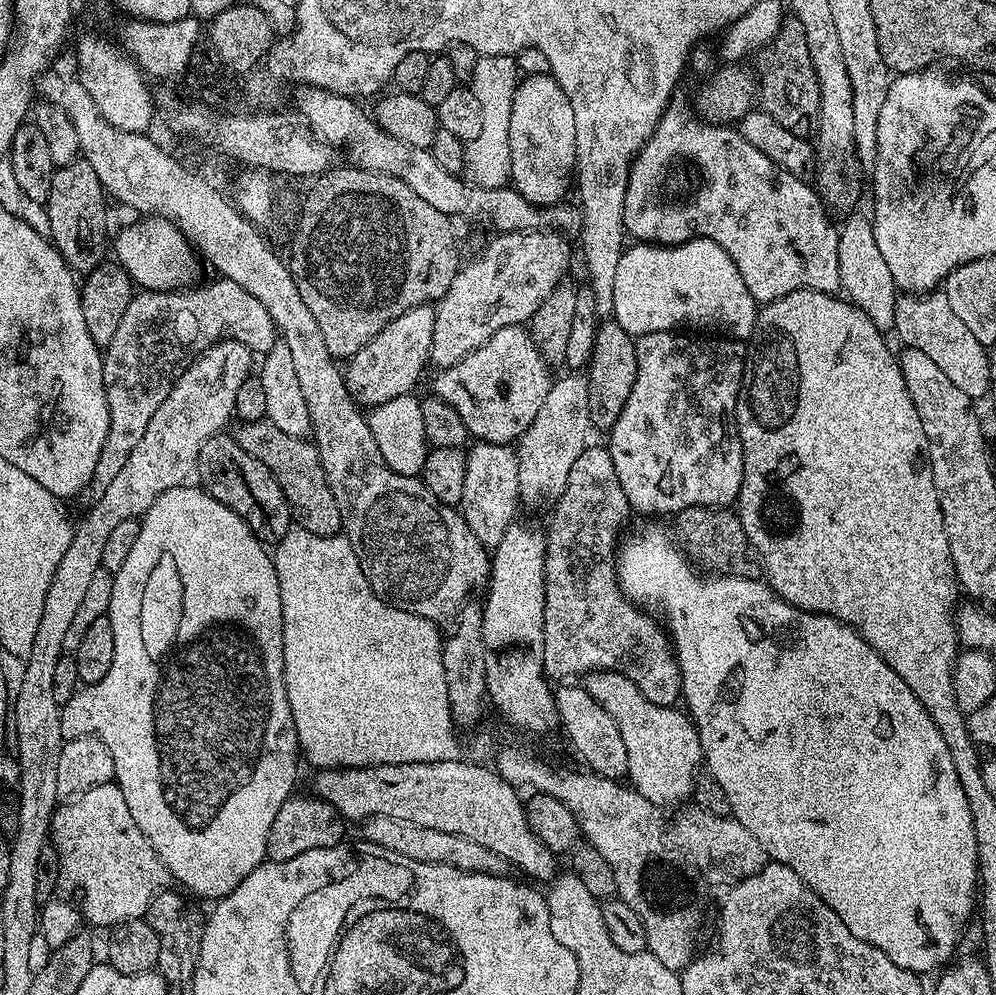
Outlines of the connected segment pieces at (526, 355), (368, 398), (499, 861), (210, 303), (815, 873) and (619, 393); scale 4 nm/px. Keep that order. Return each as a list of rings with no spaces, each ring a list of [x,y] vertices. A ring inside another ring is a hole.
[[[515,324],[498,330],[466,358],[437,371],[431,391],[462,414],[469,437],[511,445],[534,422],[546,394],[550,394],[554,376],[548,372],[550,365],[534,346],[527,327]]]
[[[431,303],[414,306],[414,310],[406,310],[390,326],[386,326],[362,350],[358,350],[347,361],[344,382],[348,392],[357,405],[375,406],[382,402],[390,402],[390,398],[409,395],[412,387],[420,380],[424,372],[424,363],[429,363],[434,338],[435,307]]]
[[[386,814],[372,816],[363,821],[363,839],[374,846],[382,846],[382,850],[394,850],[394,854],[402,854],[402,858],[414,858],[414,862],[427,864],[445,864],[463,872],[489,872],[491,876],[502,876],[509,871],[510,865],[494,850],[486,850],[486,846],[474,842],[474,838],[462,838],[462,834],[446,834],[446,830],[430,830],[430,826],[418,826],[414,822],[402,822],[402,818],[390,818]]]
[[[216,278],[213,284],[200,287],[192,286],[175,292],[137,291],[130,306],[126,306],[126,314],[118,325],[110,346],[103,349],[104,389],[108,395],[108,434],[103,444],[99,445],[98,455],[90,472],[90,492],[92,488],[93,497],[99,498],[106,486],[110,486],[110,482],[114,482],[115,476],[122,471],[122,466],[126,466],[126,458],[130,458],[134,446],[142,442],[142,434],[146,434],[146,426],[150,426],[150,418],[154,418],[154,410],[158,410],[158,406],[166,402],[166,394],[170,394],[172,385],[193,358],[225,338],[242,342],[253,354],[269,352],[278,342],[277,324],[266,307],[249,291],[238,286],[237,282]]]
[[[648,522],[633,536],[623,537],[616,553],[616,580],[637,608],[668,619],[666,628],[682,674],[682,700],[688,703],[686,711],[696,725],[702,764],[707,775],[722,786],[730,801],[732,816],[746,826],[754,838],[758,838],[758,846],[762,846],[765,857],[790,866],[790,870],[794,870],[794,874],[798,874],[798,878],[802,878],[802,882],[806,882],[806,886],[810,886],[810,890],[814,890],[814,894],[818,894],[818,898],[822,898],[822,902],[846,922],[846,930],[850,930],[854,938],[882,950],[890,962],[898,962],[898,966],[917,974],[947,965],[953,959],[964,924],[974,913],[978,900],[978,865],[974,822],[966,802],[966,790],[962,790],[962,782],[958,782],[958,770],[954,770],[954,762],[950,762],[950,750],[946,750],[946,741],[938,726],[934,726],[934,718],[926,714],[910,686],[906,686],[906,682],[902,682],[902,678],[898,678],[888,663],[848,624],[832,616],[803,612],[793,604],[787,604],[763,579],[718,575],[705,578],[683,551],[674,546],[669,529],[667,532],[656,524],[659,523]]]
[[[608,318],[596,330],[594,350],[586,365],[588,378],[588,422],[593,429],[611,430],[614,422],[618,422],[618,414],[622,414],[622,406],[626,406],[626,398],[630,398],[630,390],[634,390],[634,382],[638,374],[636,358],[636,340],[618,322]]]

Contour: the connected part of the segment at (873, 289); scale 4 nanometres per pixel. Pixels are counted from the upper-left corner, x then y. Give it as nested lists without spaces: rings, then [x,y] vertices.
[[[860,210],[853,211],[843,217],[844,225],[839,225],[838,231],[838,274],[840,275],[840,288],[843,295],[851,300],[856,307],[861,308],[878,326],[882,333],[891,333],[894,329],[894,306],[898,289],[894,278],[890,278],[890,269],[878,251],[878,242],[874,238],[871,219],[865,217]]]

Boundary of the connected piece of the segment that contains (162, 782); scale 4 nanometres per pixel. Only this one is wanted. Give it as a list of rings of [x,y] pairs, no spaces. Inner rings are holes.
[[[192,487],[171,488],[169,492],[158,497],[154,506],[150,506],[150,510],[144,513],[140,520],[140,537],[134,541],[134,550],[130,550],[126,562],[122,562],[122,570],[118,570],[112,577],[112,597],[107,618],[114,630],[114,662],[110,665],[110,671],[106,673],[106,678],[102,678],[102,682],[86,684],[77,688],[76,693],[62,705],[60,725],[65,740],[72,740],[76,736],[96,736],[104,743],[114,758],[116,767],[114,780],[122,790],[122,798],[126,798],[126,806],[130,806],[130,814],[134,817],[134,822],[138,822],[138,830],[142,830],[142,834],[146,834],[150,846],[154,846],[158,858],[162,858],[162,862],[167,866],[169,877],[175,883],[177,880],[181,884],[181,886],[179,885],[181,889],[189,888],[194,895],[201,896],[202,899],[209,900],[209,902],[215,902],[224,896],[229,896],[238,886],[238,882],[242,882],[242,878],[249,876],[259,864],[265,863],[268,855],[266,838],[270,838],[270,822],[274,822],[274,814],[278,814],[278,806],[282,806],[282,802],[286,802],[289,796],[293,795],[295,788],[292,787],[296,784],[296,756],[298,760],[301,751],[298,734],[294,730],[294,718],[290,714],[290,702],[286,698],[284,655],[282,654],[282,630],[284,629],[282,626],[282,594],[278,590],[278,574],[274,570],[274,562],[269,549],[261,544],[259,538],[250,530],[250,526],[246,526],[242,517],[234,514],[234,510],[230,510],[222,502],[215,500],[210,493],[204,491],[203,487]]]

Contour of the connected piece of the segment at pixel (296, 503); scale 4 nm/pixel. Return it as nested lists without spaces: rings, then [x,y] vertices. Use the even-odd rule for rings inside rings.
[[[267,418],[258,422],[240,422],[235,426],[237,428],[236,432],[234,431],[234,439],[238,442],[238,446],[242,446],[242,450],[246,450],[250,458],[258,458],[258,462],[262,462],[262,466],[266,466],[266,470],[274,474],[278,486],[282,486],[282,494],[286,494],[286,502],[292,511],[295,527],[310,530],[310,534],[337,535],[342,528],[338,502],[334,502],[334,494],[330,494],[330,486],[326,482],[326,474],[322,470],[322,462],[315,443],[303,436],[286,434],[286,430],[278,430],[278,426],[274,426]]]

